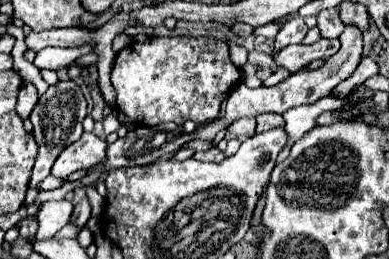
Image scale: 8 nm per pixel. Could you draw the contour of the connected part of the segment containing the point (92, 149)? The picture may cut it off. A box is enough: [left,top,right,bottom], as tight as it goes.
[51,132,107,178]

